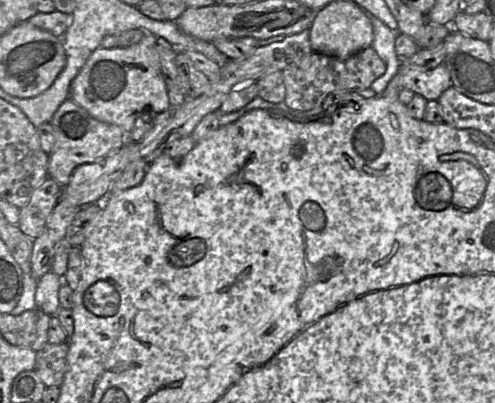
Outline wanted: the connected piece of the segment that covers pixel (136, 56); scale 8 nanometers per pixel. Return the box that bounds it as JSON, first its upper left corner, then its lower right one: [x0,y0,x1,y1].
[69,34,169,133]

